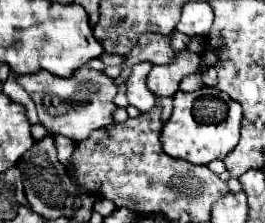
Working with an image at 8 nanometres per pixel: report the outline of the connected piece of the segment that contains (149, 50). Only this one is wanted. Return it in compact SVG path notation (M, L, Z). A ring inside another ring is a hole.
M144 33L138 39L138 45L130 55L126 55L126 65L134 65L140 61L152 61L156 65L172 63L176 57L176 51L170 45L170 35L158 35L158 33Z

